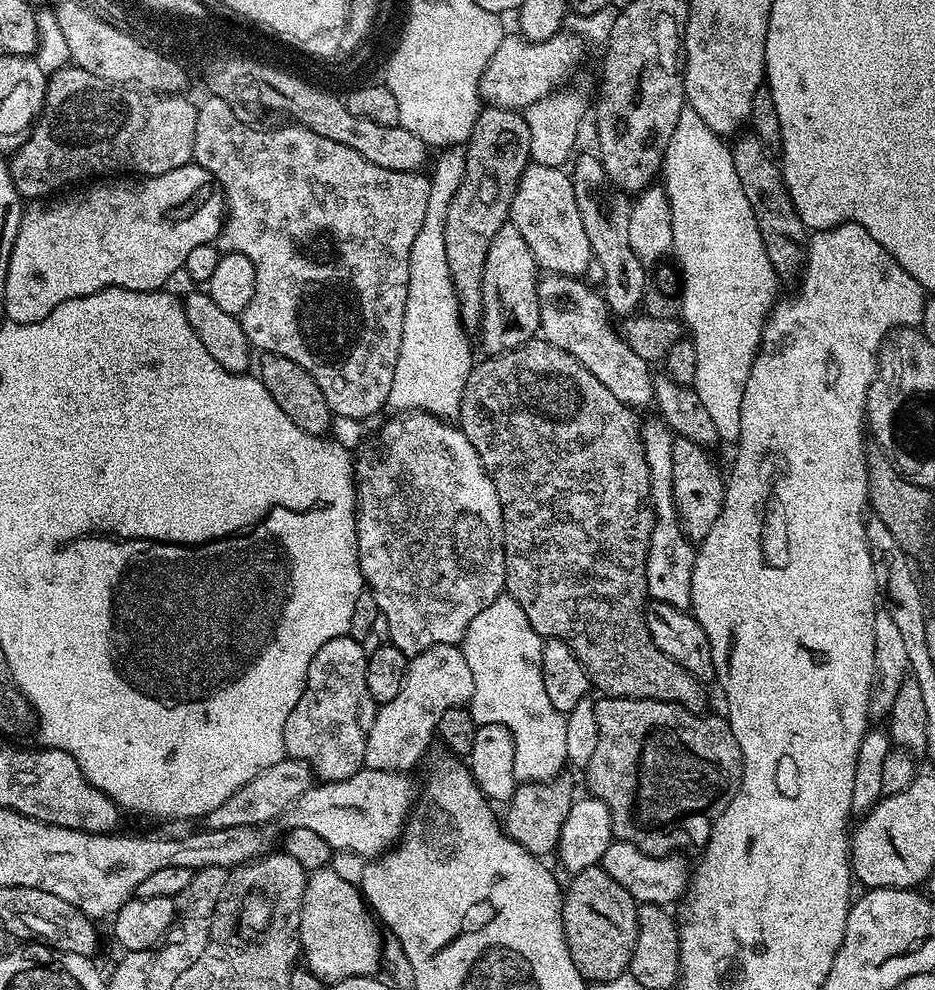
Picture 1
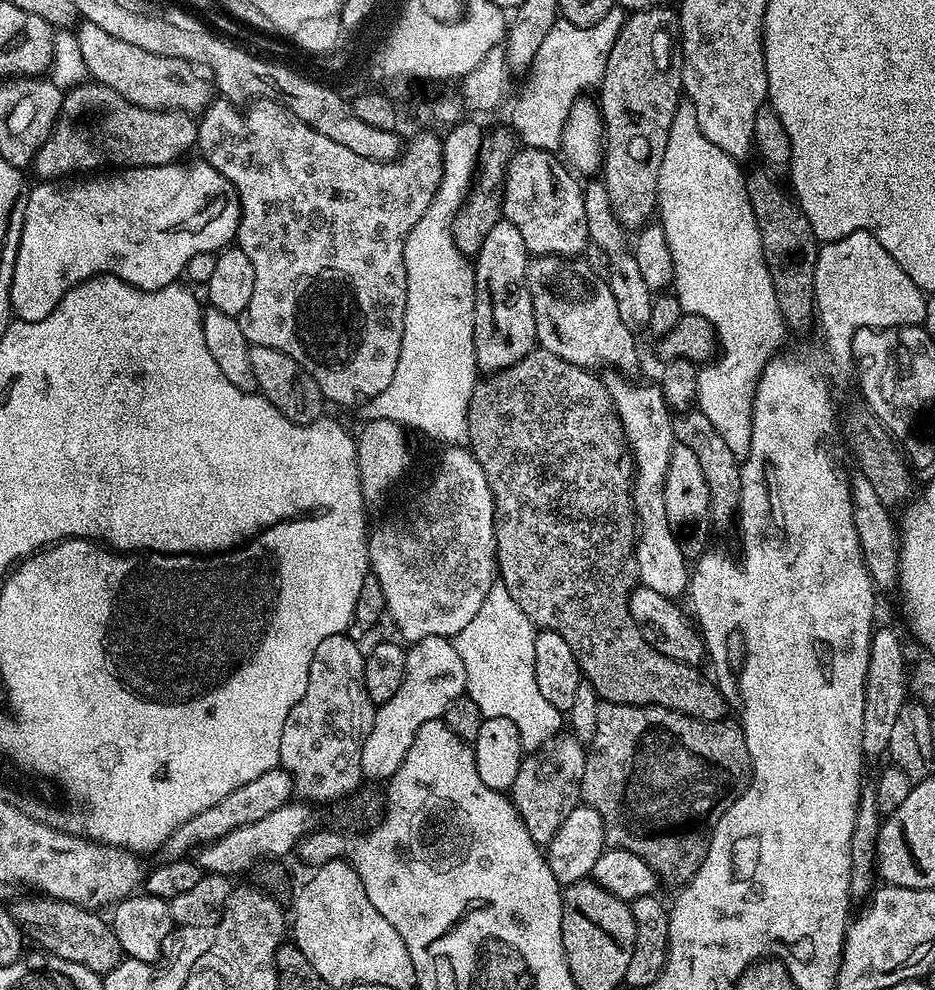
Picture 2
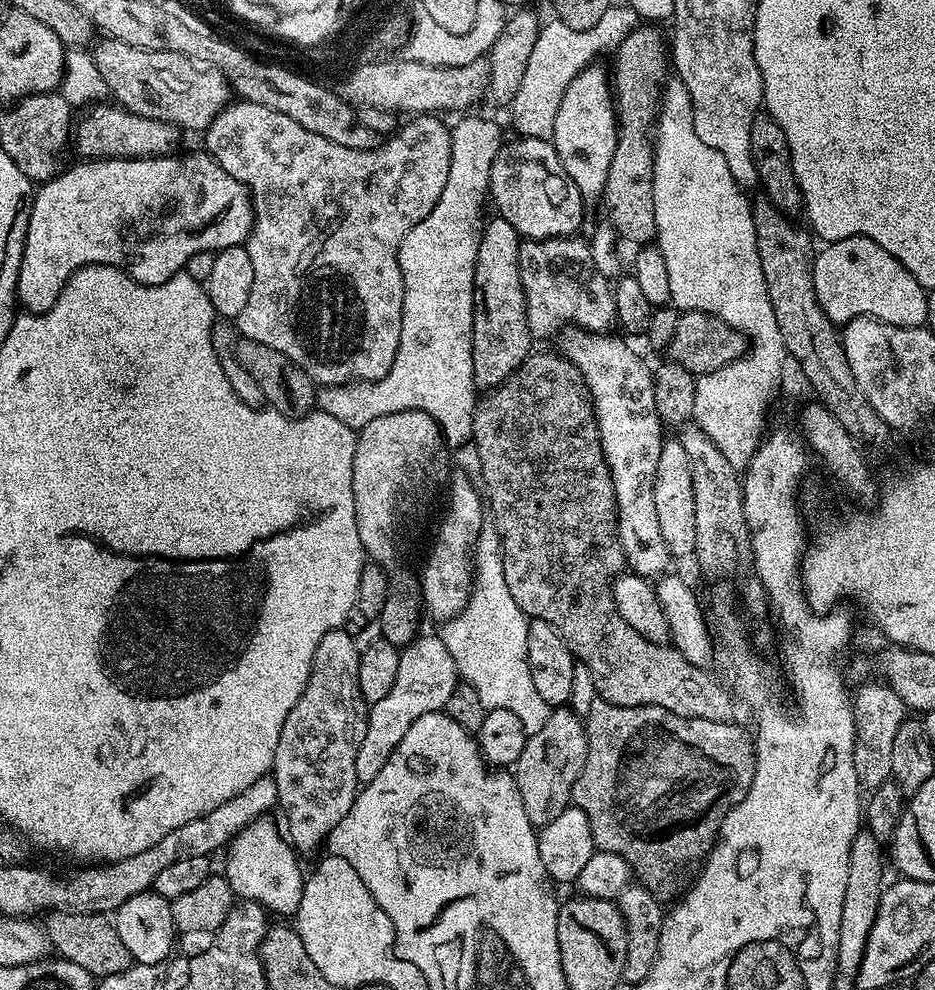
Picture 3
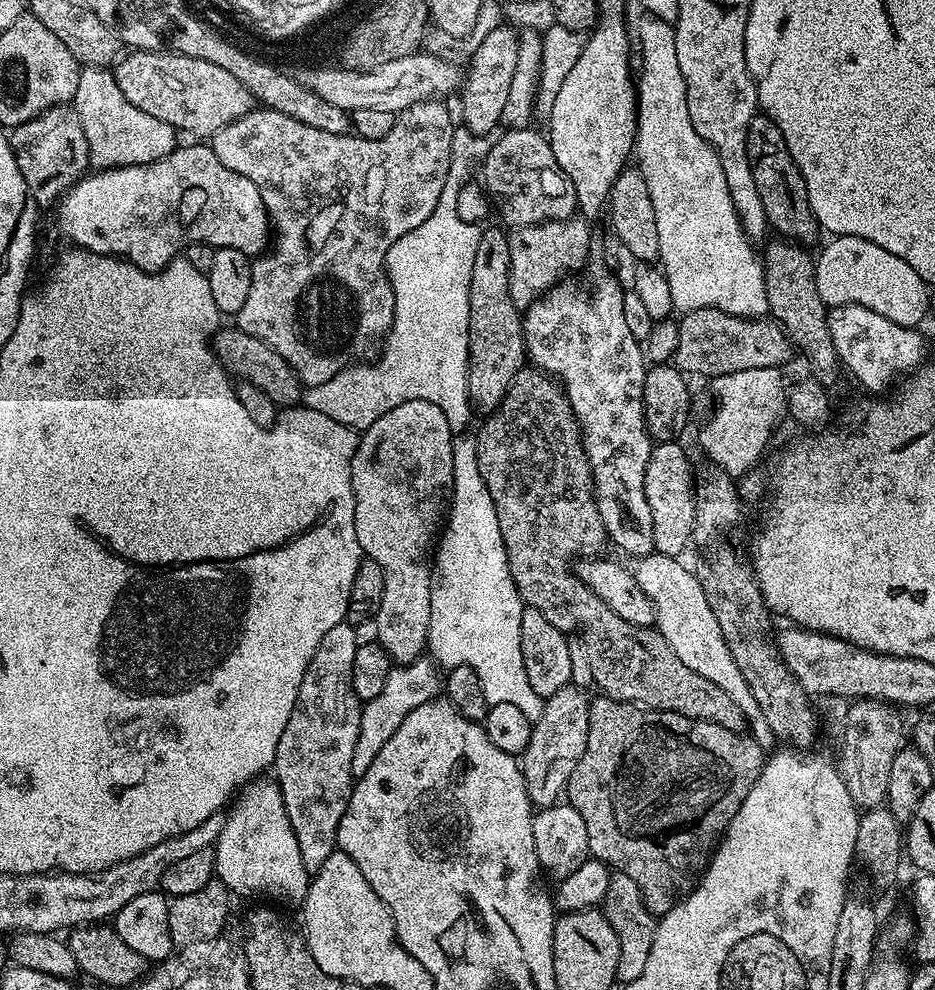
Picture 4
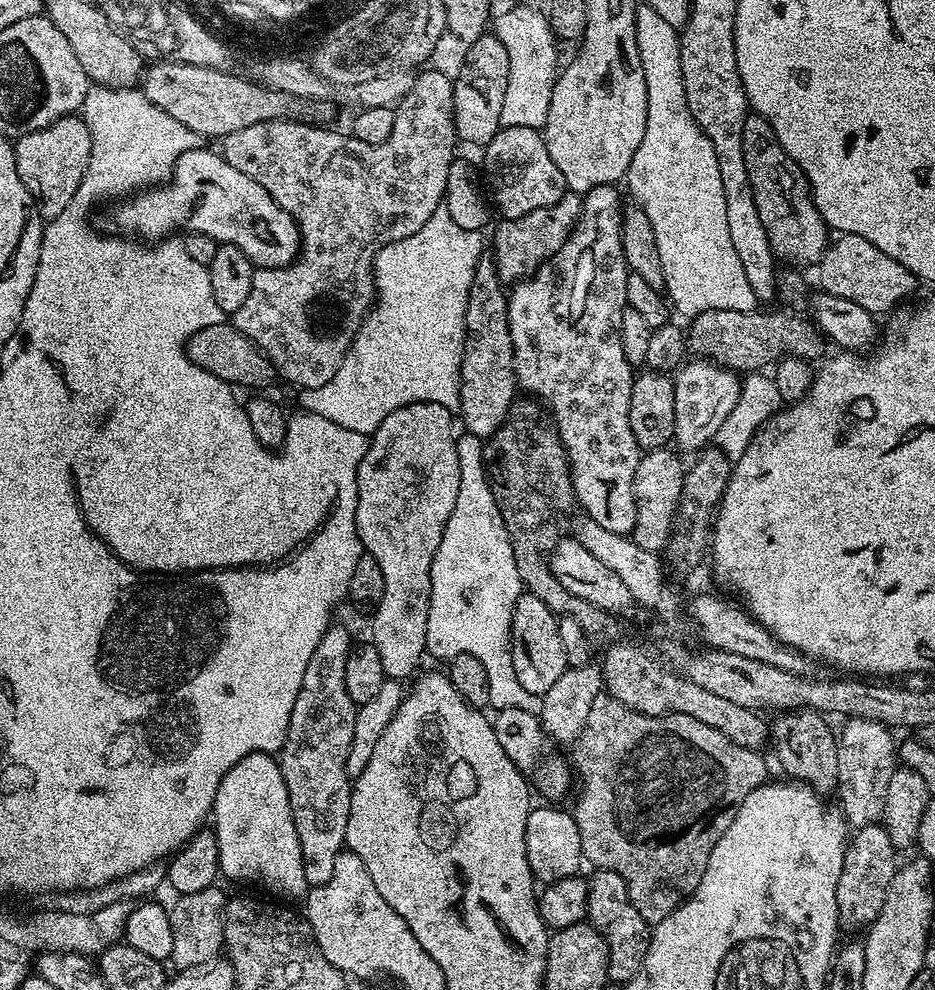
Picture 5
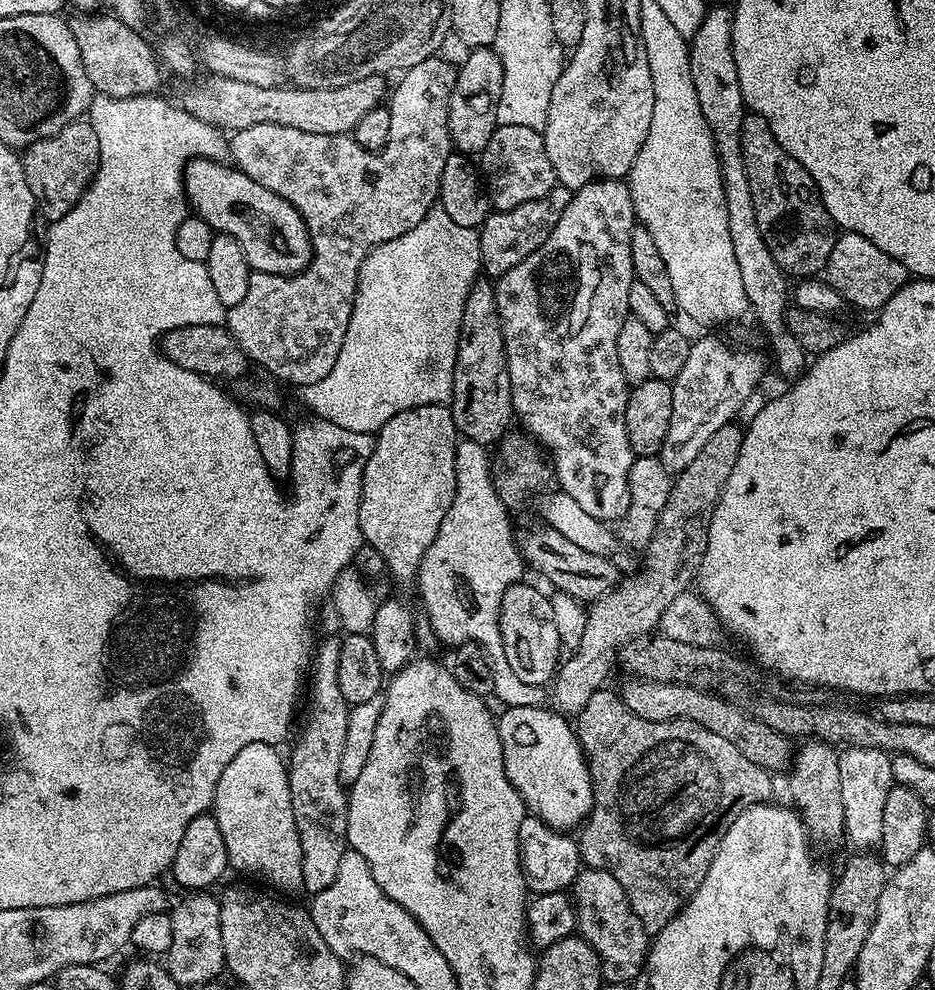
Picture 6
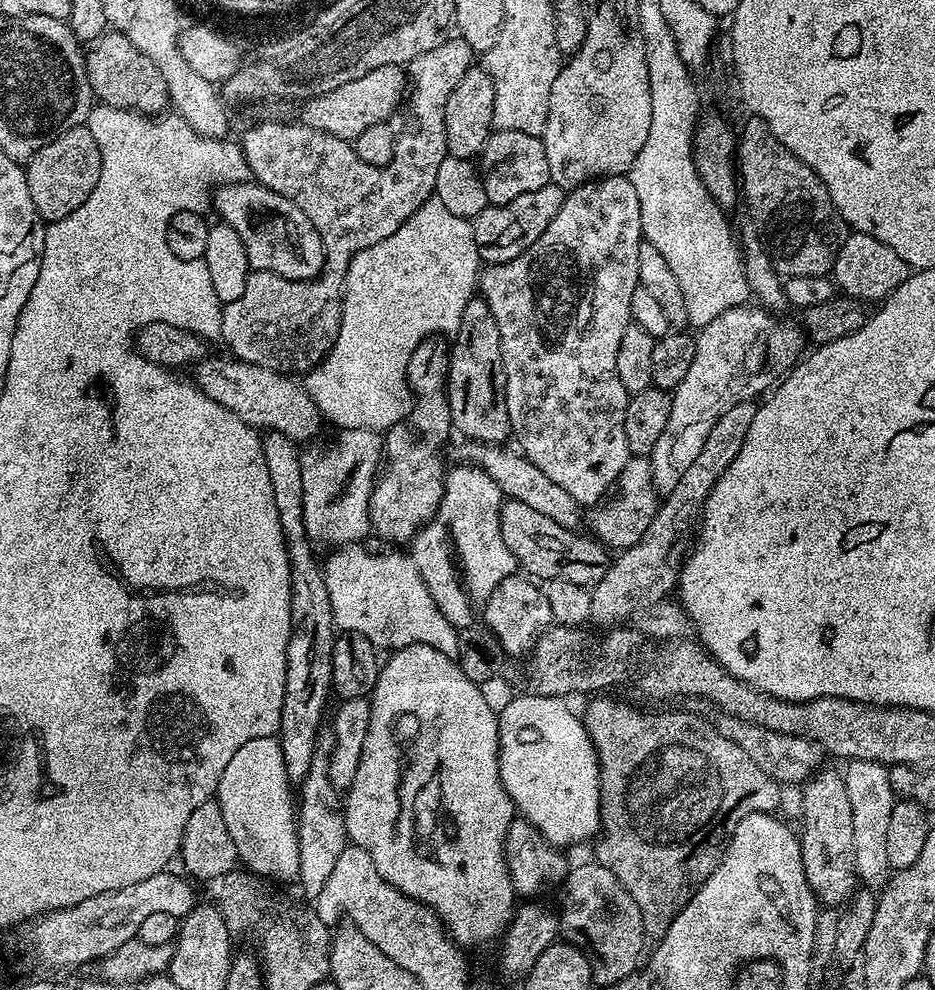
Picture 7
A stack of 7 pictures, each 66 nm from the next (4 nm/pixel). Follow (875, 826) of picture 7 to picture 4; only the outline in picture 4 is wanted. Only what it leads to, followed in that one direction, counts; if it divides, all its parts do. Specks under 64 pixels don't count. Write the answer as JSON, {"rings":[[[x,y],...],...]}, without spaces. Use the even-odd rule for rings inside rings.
{"rings":[[[860,698],[848,708],[844,716],[844,741],[840,744],[838,767],[844,775],[846,788],[850,790],[850,798],[854,798],[857,809],[867,810],[879,808],[887,801],[886,786],[890,786],[890,765],[894,762],[894,754],[906,740],[906,724],[900,721],[900,716],[892,704],[873,698]]]}

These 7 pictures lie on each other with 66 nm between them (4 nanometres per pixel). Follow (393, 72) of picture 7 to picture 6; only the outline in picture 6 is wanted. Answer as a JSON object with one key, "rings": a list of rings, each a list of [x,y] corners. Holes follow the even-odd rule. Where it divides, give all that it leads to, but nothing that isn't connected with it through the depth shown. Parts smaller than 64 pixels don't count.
{"rings":[[[213,75],[207,79],[198,81],[196,88],[186,89],[178,99],[179,107],[194,118],[226,132],[256,125],[280,125],[310,134],[349,135],[370,110],[385,101],[388,94],[387,79],[378,75],[330,88],[257,86]]]}

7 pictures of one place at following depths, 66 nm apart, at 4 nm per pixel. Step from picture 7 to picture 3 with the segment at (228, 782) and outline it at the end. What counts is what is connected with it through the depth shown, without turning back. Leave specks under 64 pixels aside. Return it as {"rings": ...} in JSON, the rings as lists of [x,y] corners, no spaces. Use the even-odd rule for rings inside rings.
{"rings":[[[267,815],[250,822],[226,849],[228,861],[222,868],[223,875],[228,877],[233,897],[247,898],[255,904],[261,904],[269,912],[277,912],[277,917],[295,917],[298,906],[302,906],[302,890],[306,879],[305,869],[300,869],[298,853],[286,839],[285,833],[268,820]]]}

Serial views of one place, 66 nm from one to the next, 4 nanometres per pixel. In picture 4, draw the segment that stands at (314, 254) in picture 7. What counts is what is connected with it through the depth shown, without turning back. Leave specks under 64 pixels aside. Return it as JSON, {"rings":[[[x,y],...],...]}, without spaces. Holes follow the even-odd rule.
{"rings":[[[188,143],[192,144],[186,145],[185,148],[184,145],[177,146],[173,152],[165,154],[162,159],[155,160],[152,164],[127,164],[121,168],[101,168],[89,171],[87,174],[81,176],[80,181],[72,185],[60,197],[58,207],[55,209],[55,212],[57,211],[56,220],[60,223],[60,232],[69,240],[67,243],[77,248],[85,248],[87,252],[97,252],[103,256],[123,258],[134,267],[141,268],[144,272],[158,272],[161,268],[165,268],[169,262],[177,259],[189,244],[208,244],[215,249],[237,248],[246,253],[249,258],[259,257],[269,247],[268,232],[270,236],[270,217],[266,206],[262,202],[262,194],[258,190],[258,186],[254,186],[254,182],[250,182],[250,178],[246,178],[242,174],[234,174],[234,170],[222,166],[222,162],[218,162],[218,154],[214,154],[214,150],[207,143]]]}

